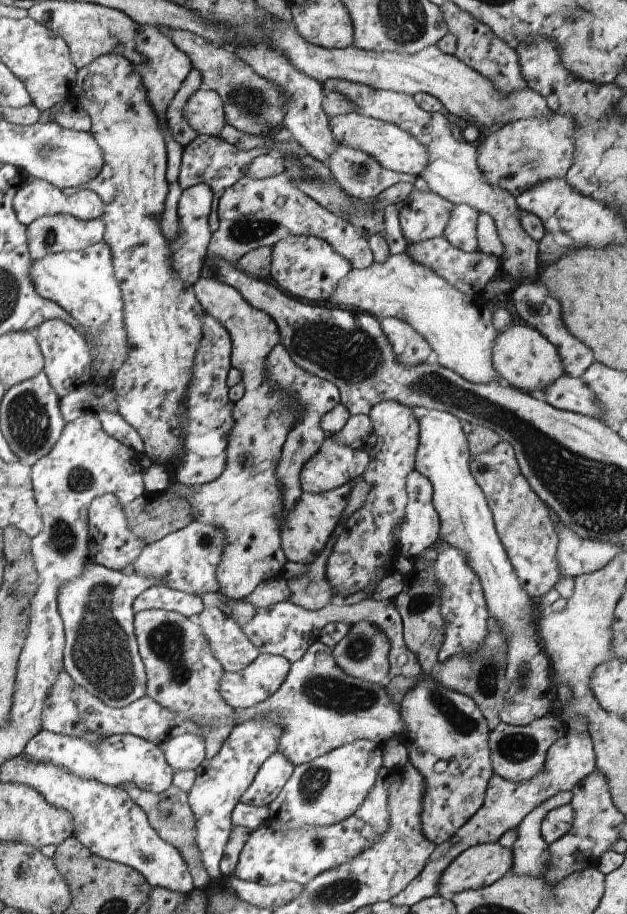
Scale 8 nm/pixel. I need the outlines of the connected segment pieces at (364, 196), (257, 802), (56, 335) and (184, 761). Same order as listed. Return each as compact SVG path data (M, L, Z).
M337 144L336 151L328 157L327 166L338 185L350 196L362 201L369 201L375 198L382 190L389 188L395 183L409 183L415 182L415 177L405 174L391 172L381 168L381 165L363 151L344 147Z
M275 751L266 758L238 802L251 806L267 806L279 794L294 766Z
M49 319L43 321L33 332L44 360L42 371L59 399L91 381L91 348L72 326L59 319Z
M187 732L170 738L160 746L165 762L175 771L194 771L204 756L204 742L195 732Z

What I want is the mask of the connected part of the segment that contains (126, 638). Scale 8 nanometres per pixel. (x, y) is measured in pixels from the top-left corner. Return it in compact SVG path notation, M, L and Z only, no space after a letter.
M91 562L83 567L79 576L58 586L56 603L64 630L62 668L72 678L75 685L82 686L108 707L121 708L145 695L146 674L138 653L132 625L134 615L132 602L140 592L157 584L159 584L159 579L125 574Z

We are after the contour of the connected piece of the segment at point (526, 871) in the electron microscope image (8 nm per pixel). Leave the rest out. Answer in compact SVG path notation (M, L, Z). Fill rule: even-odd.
M561 791L548 799L545 799L541 804L538 804L531 812L527 813L527 816L523 817L523 820L516 826L516 839L513 842L513 846L510 848L512 852L512 863L509 873L513 873L515 876L530 876L530 877L543 877L546 872L548 857L548 844L540 837L540 824L543 817L547 812L555 807L566 805L570 802L572 792Z

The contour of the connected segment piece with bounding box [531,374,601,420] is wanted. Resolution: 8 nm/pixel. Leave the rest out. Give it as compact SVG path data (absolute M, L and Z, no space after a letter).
M559 375L542 388L542 392L533 392L531 396L540 397L547 404L559 410L587 415L600 420L600 410L592 392L579 377Z

